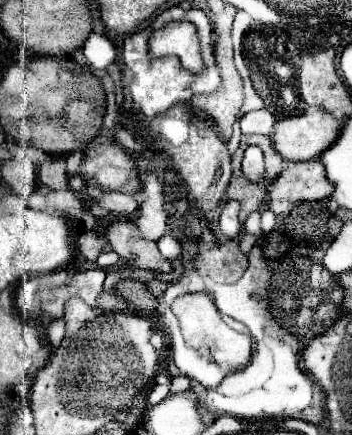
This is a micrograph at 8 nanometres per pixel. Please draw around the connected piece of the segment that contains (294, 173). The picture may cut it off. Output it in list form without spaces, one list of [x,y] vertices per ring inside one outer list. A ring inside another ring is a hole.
[[[319,159],[303,163],[287,163],[277,179],[267,187],[269,209],[287,217],[295,205],[307,201],[323,201],[333,193],[329,179],[325,177],[325,167]]]

